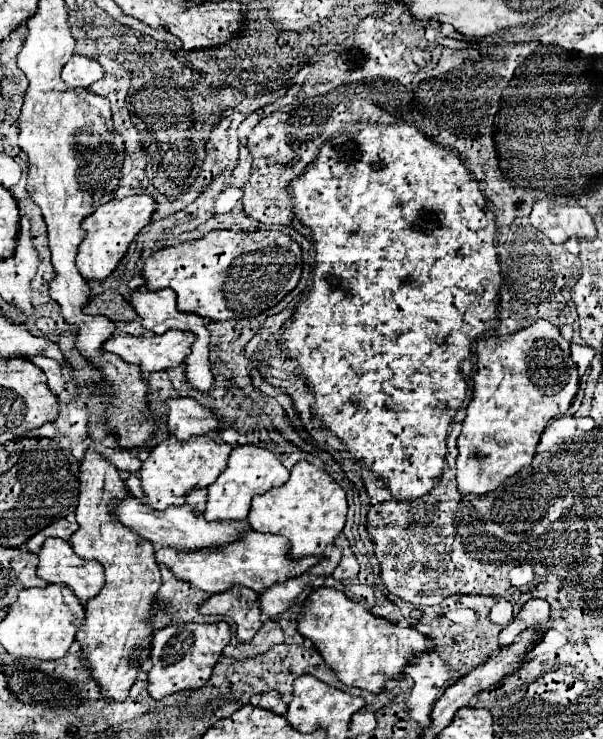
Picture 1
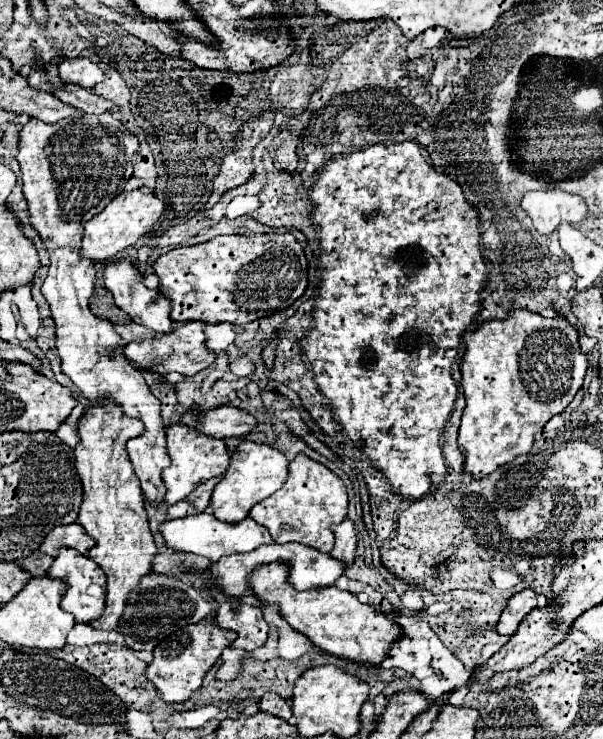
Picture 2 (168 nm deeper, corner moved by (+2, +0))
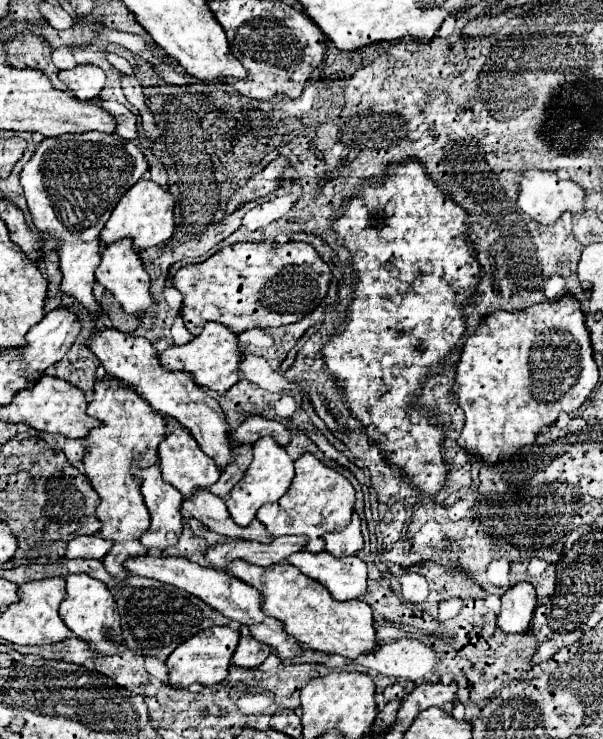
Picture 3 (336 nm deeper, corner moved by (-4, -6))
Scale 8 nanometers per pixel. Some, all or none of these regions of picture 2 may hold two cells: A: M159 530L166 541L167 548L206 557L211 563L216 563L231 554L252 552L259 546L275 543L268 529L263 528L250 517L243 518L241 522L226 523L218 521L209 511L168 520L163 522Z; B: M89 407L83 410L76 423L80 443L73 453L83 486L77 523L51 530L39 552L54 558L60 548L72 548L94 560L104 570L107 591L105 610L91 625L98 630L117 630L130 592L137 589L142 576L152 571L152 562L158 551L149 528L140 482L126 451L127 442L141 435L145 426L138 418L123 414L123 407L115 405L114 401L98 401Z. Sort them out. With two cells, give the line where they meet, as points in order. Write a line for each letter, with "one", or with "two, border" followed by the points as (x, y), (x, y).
A: one
B: two, border (77, 523), (94, 540), (94, 545), (87, 552), (87, 555)

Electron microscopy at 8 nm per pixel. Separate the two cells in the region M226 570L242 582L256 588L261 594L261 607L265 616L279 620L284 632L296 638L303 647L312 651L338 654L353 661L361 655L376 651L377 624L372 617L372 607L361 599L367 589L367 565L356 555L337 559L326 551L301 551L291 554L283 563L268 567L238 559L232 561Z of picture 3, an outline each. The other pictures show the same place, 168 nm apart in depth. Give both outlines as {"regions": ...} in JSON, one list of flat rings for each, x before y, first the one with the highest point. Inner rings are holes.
{"regions":[[[307,551,296,552,288,556,284,563,292,564,306,576,311,576,324,588,328,589,332,598,338,601,361,599,367,589,367,565,355,556,345,556,343,559,334,558,326,551,312,553]],[[238,559,232,561,226,570,256,588,261,594,261,607,265,616,279,620,284,632,296,638,303,647,338,654,353,661,361,655,376,651,377,624,372,617,372,607,362,599,334,600,323,584,302,574,296,566,284,562,264,567]]]}

